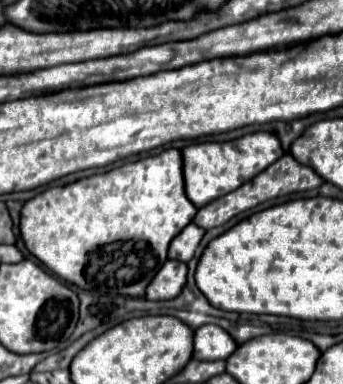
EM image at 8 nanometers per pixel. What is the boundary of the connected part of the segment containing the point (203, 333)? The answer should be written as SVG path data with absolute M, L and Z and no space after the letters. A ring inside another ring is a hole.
M202 325L194 331L194 359L214 361L228 359L238 345L234 339L218 325Z

